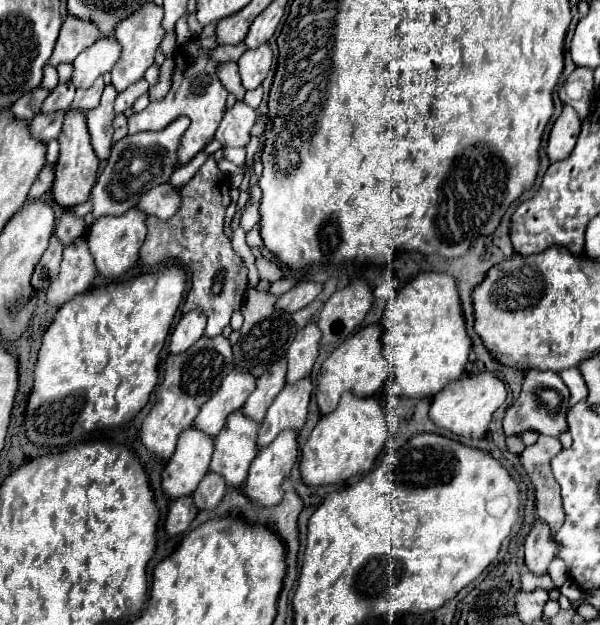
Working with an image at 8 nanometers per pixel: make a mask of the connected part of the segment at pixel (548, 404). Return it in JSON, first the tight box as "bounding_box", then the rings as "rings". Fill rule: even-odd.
{"bounding_box":[503,371,569,437],"rings":[[[527,371],[519,399],[507,409],[503,419],[503,431],[507,435],[523,435],[525,431],[535,431],[539,435],[559,437],[567,431],[567,409],[569,409],[569,389],[553,371]]]}

